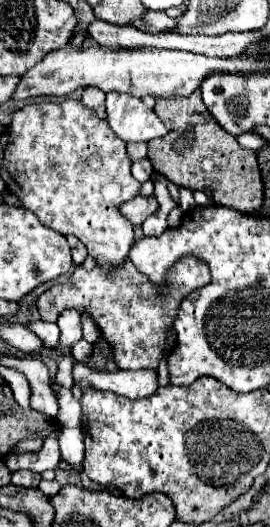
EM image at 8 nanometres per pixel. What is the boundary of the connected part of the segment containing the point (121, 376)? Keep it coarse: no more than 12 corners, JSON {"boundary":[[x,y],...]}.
{"boundary":[[78,363],[74,381],[128,399],[150,397],[158,373],[94,371]]}

